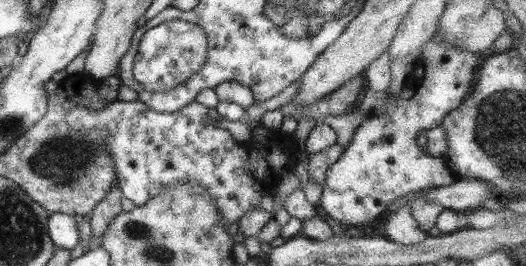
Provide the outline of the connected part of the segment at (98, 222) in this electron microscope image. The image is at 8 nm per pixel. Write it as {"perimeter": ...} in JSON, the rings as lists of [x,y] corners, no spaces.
{"perimeter":[[[115,186],[104,196],[98,204],[91,210],[90,214],[90,230],[92,230],[92,235],[90,235],[90,247],[95,248],[100,245],[100,238],[104,234],[108,226],[108,222],[112,220],[113,216],[116,216],[122,207],[120,204],[121,193]]]}

